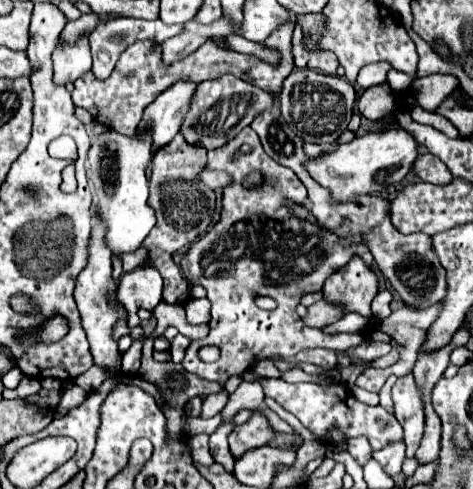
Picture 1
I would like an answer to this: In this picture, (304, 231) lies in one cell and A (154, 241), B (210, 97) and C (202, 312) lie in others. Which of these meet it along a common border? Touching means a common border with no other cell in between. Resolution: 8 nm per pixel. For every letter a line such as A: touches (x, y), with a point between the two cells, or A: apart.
A: touches (183, 275)
B: touches (229, 140)
C: touches (210, 309)

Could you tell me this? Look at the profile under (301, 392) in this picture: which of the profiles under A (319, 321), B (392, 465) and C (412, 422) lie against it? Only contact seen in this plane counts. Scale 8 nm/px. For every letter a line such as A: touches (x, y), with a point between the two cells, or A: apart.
A: apart
B: touches (388, 445)
C: touches (401, 426)

